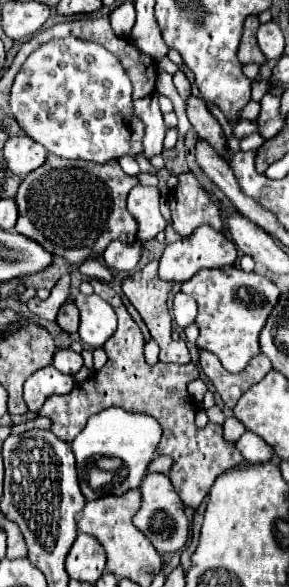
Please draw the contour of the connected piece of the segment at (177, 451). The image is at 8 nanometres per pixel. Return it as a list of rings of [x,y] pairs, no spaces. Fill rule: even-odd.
[[[92,279],[90,283],[94,291],[104,301],[108,301],[118,315],[116,333],[102,345],[102,349],[108,355],[108,363],[100,371],[92,373],[84,383],[78,383],[72,389],[72,393],[64,397],[50,397],[40,409],[40,415],[46,415],[52,419],[50,431],[64,441],[72,441],[84,429],[90,415],[100,413],[102,409],[108,409],[108,407],[120,407],[130,413],[146,413],[154,417],[162,427],[162,441],[156,453],[170,455],[174,459],[176,473],[170,473],[170,481],[176,487],[180,499],[186,505],[196,509],[202,503],[202,499],[208,495],[216,477],[236,467],[244,457],[238,451],[236,443],[230,443],[223,438],[222,425],[213,423],[213,428],[201,429],[194,425],[196,409],[192,405],[190,393],[186,391],[186,385],[188,381],[200,377],[198,367],[194,363],[164,365],[162,361],[150,367],[144,361],[144,337],[140,333],[140,327],[134,323],[134,319],[126,311],[120,295],[116,295],[108,283],[102,283],[98,279]]]

